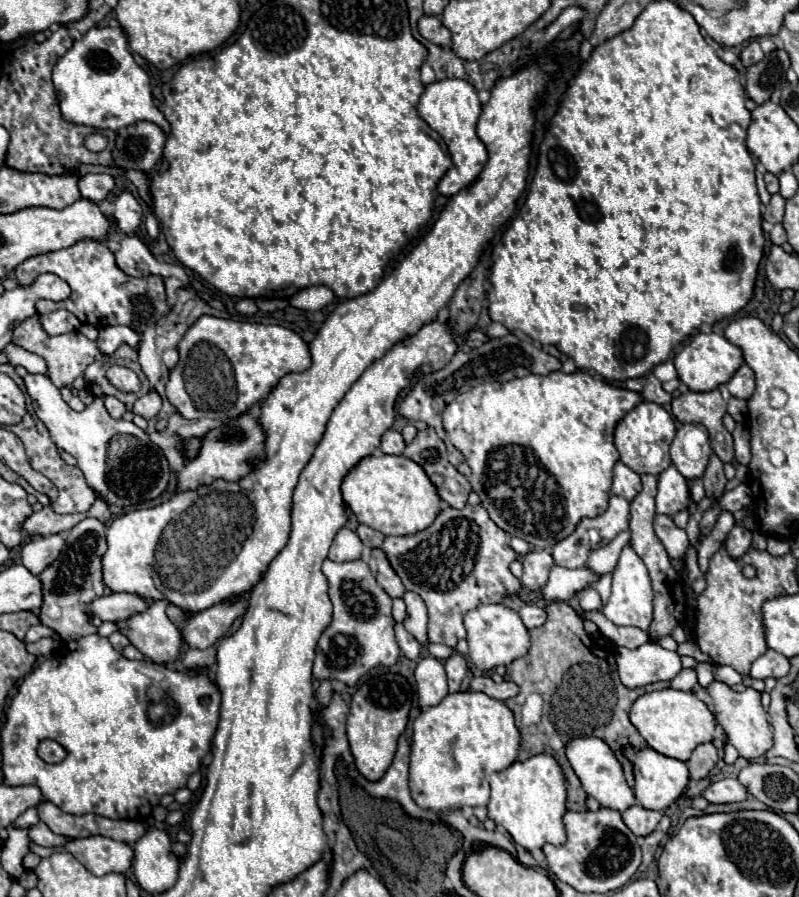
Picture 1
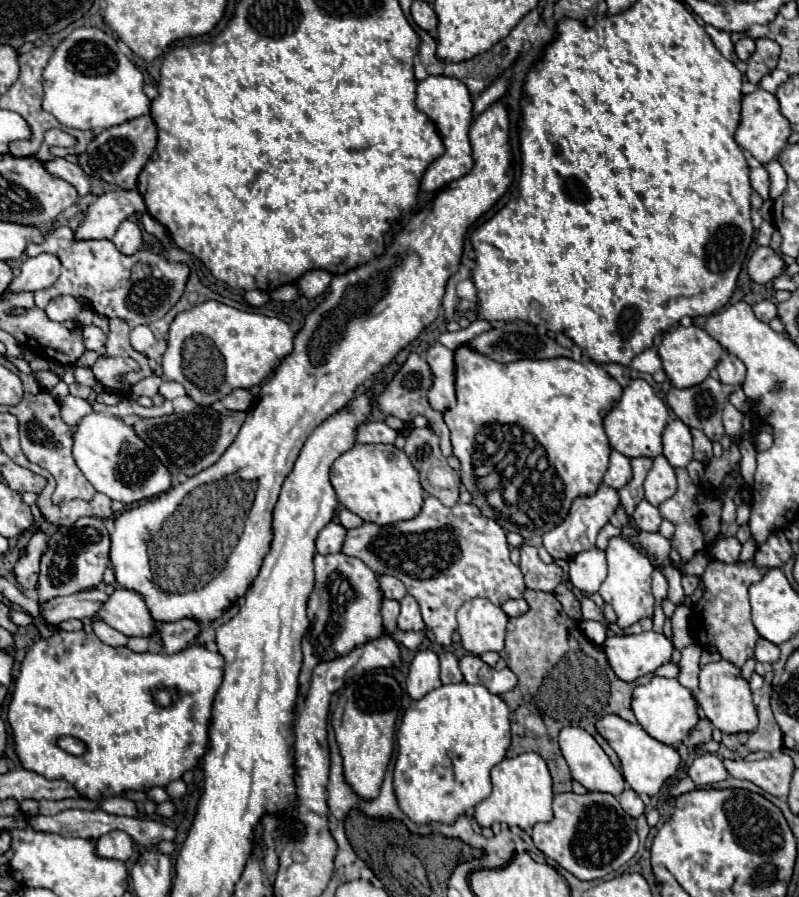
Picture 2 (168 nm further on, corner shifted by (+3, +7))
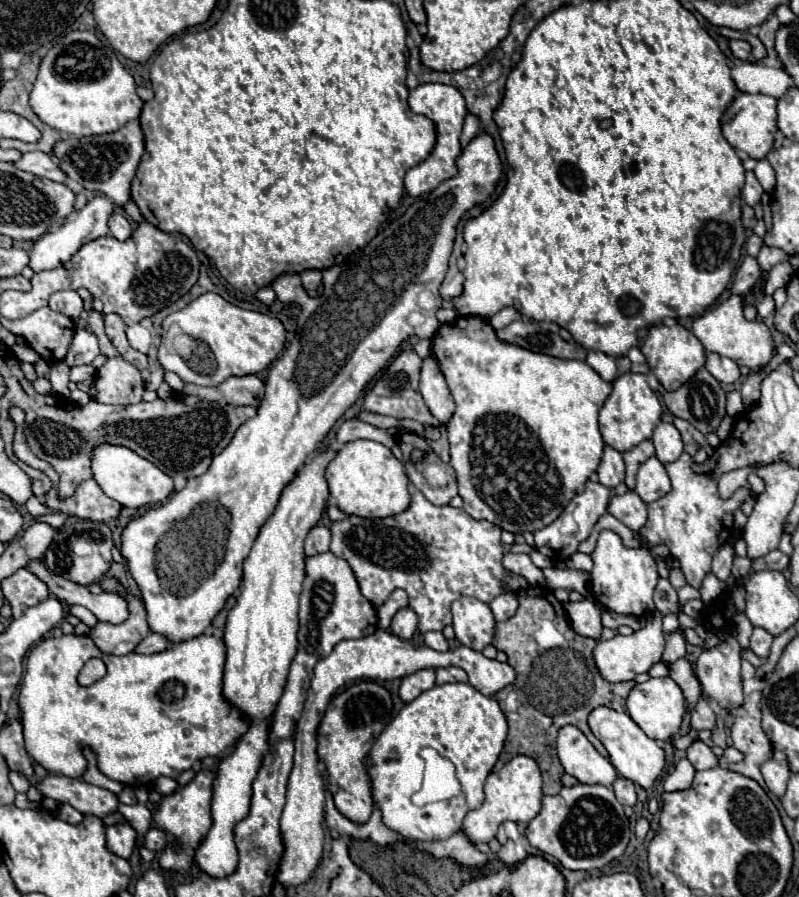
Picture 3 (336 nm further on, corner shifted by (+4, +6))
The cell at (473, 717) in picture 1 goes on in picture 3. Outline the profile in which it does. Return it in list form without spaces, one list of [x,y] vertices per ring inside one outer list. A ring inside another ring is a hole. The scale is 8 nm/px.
[[[443,684],[443,686],[433,686],[431,690],[421,692],[413,702],[405,704],[401,712],[383,728],[383,732],[377,736],[373,742],[369,754],[365,756],[365,766],[367,766],[367,776],[371,780],[371,792],[373,792],[373,802],[381,812],[383,824],[401,834],[403,838],[409,840],[445,840],[457,830],[461,830],[461,822],[469,810],[475,810],[477,806],[483,804],[485,800],[485,778],[493,770],[499,752],[503,750],[503,742],[507,736],[507,720],[505,714],[501,712],[499,704],[495,698],[483,696],[479,690],[475,690],[471,684]],[[431,746],[435,748],[441,756],[449,758],[457,766],[457,778],[463,784],[465,794],[453,800],[445,802],[433,802],[423,808],[417,808],[411,804],[411,794],[419,790],[421,778],[423,778],[423,760],[419,758],[419,750]]]

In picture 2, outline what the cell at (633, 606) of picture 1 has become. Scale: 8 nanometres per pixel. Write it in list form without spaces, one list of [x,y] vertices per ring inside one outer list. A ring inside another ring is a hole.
[[[614,537],[610,539],[608,547],[606,547],[606,559],[608,559],[608,577],[604,579],[604,583],[600,585],[600,595],[606,603],[610,603],[616,611],[616,625],[620,629],[628,629],[634,623],[642,621],[642,619],[650,619],[652,611],[654,611],[654,597],[652,597],[652,573],[654,573],[654,565],[648,561],[648,557],[644,557],[642,553],[638,553],[628,541]]]

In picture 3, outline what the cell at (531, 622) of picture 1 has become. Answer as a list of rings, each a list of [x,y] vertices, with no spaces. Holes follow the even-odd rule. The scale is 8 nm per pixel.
[[[509,592],[499,594],[499,596],[493,598],[493,602],[489,604],[489,608],[491,608],[491,612],[493,612],[493,616],[495,616],[497,622],[509,620],[509,618],[517,612],[517,606],[519,606],[517,596],[515,596],[515,594],[509,594]]]

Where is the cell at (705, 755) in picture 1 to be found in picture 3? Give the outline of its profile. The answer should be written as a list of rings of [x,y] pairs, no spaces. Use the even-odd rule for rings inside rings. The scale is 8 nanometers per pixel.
[[[699,698],[695,708],[691,710],[691,726],[697,730],[703,728],[713,728],[715,726],[715,714],[711,710],[711,706],[707,704],[705,698]]]

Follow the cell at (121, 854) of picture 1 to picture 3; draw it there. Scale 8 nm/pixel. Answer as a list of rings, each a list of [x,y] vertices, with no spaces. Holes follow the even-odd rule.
[[[127,822],[107,826],[107,846],[113,854],[121,858],[129,858],[135,848],[135,830]]]

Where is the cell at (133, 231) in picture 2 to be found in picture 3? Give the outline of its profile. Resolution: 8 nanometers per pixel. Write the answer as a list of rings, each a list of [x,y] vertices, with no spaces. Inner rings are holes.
[[[115,210],[111,216],[109,216],[109,230],[111,234],[117,238],[117,240],[125,240],[133,234],[133,228],[129,224],[129,220],[125,218],[125,214],[121,210]]]

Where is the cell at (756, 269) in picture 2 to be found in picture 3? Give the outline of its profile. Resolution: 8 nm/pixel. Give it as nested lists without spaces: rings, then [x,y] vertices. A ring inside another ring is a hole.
[[[745,256],[741,266],[735,272],[735,278],[731,284],[731,294],[739,294],[739,296],[747,294],[759,278],[761,278],[761,270],[757,266],[757,260],[753,256]]]

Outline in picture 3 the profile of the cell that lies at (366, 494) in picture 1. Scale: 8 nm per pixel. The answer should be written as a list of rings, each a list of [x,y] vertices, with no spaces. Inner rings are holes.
[[[373,440],[347,442],[327,464],[325,478],[339,510],[349,516],[355,514],[361,518],[387,518],[409,506],[409,478],[405,476],[403,464],[391,454],[389,448]]]

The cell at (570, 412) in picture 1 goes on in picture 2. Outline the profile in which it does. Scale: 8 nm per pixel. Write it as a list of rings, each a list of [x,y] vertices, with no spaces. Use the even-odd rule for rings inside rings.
[[[462,345],[456,349],[456,407],[444,411],[444,421],[450,429],[450,439],[454,447],[454,455],[460,459],[460,477],[464,487],[472,493],[472,503],[482,509],[482,515],[494,519],[504,531],[514,531],[522,535],[524,539],[530,539],[534,535],[544,535],[552,531],[556,525],[560,525],[568,511],[570,505],[576,497],[586,497],[594,495],[598,485],[602,483],[602,477],[608,469],[608,457],[610,457],[610,443],[604,433],[604,417],[610,413],[614,403],[622,397],[622,387],[618,385],[616,379],[612,379],[600,365],[588,361],[580,363],[574,359],[566,357],[556,357],[556,359],[546,359],[546,361],[514,361],[510,365],[498,365],[496,361],[486,361],[486,357],[478,357],[470,347]]]

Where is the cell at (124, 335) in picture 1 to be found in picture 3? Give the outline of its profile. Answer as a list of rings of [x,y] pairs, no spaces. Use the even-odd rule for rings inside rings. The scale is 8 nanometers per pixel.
[[[77,328],[63,362],[69,368],[81,366],[81,364],[91,364],[97,354],[99,354],[97,336],[93,332],[89,332],[89,330],[85,330],[85,328]]]

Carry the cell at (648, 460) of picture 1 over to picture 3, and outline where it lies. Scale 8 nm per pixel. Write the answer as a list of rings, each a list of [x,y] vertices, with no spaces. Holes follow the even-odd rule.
[[[625,372],[613,380],[613,392],[605,400],[603,408],[599,410],[599,430],[607,446],[613,446],[619,452],[631,450],[639,442],[653,436],[653,428],[661,422],[661,404],[653,390],[647,384],[645,374]]]

